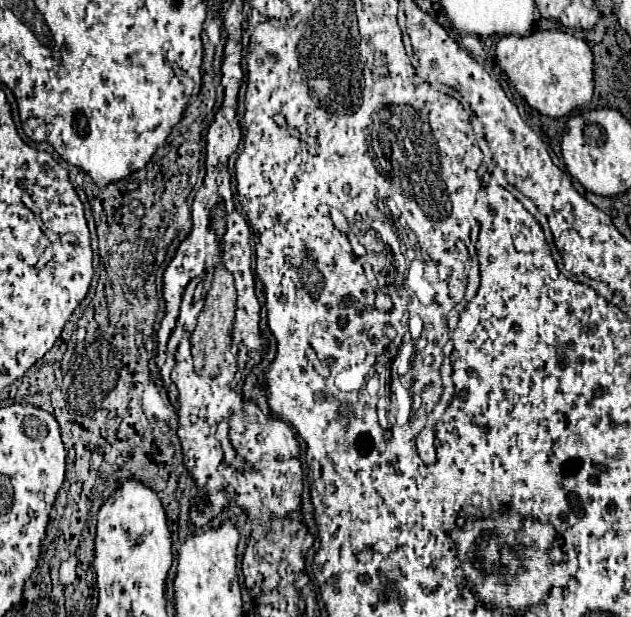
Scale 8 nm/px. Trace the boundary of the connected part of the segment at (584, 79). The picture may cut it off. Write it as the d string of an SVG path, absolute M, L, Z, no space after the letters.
M549 29L549 31L535 31L535 33L527 35L527 37L505 35L505 37L501 37L497 41L495 55L497 55L497 63L501 65L501 69L513 81L517 93L533 109L537 109L541 115L557 119L557 117L569 115L577 107L589 105L591 95L593 95L593 53L591 53L589 45L583 39L573 37L569 31Z

